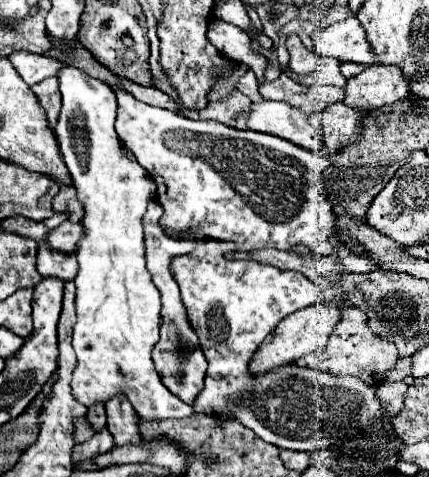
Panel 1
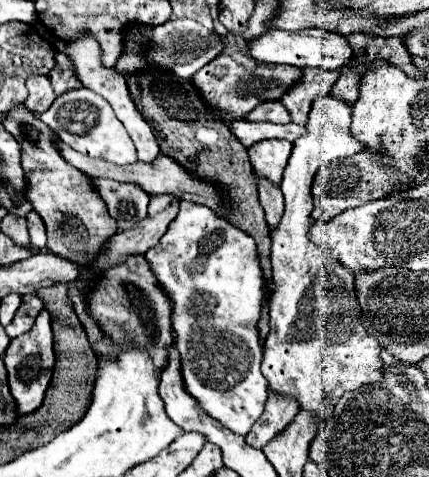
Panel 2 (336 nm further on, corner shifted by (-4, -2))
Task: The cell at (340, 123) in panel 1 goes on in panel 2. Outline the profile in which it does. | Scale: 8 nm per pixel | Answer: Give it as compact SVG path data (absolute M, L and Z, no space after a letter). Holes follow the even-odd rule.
M237 119L229 127L245 147L251 147L253 143L263 141L263 139L287 139L293 143L297 137L307 133L307 125L297 125L297 123L277 125L277 123L269 123L269 121L255 123L255 121L247 121L247 119Z

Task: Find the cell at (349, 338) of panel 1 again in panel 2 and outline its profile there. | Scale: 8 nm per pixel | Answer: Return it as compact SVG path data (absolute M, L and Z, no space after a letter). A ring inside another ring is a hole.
M331 93L317 97L309 113L309 133L293 143L293 153L283 173L283 219L271 229L275 291L269 301L269 335L263 343L265 357L261 373L269 381L271 393L295 397L301 409L311 409L317 427L333 415L333 407L345 391L381 381L385 369L379 355L381 345L367 335L359 321L361 307L355 297L353 273L347 273L335 257L309 239L315 223L311 221L311 209L315 209L311 181L315 173L323 165L351 157L363 149L365 145L351 135L351 105Z

